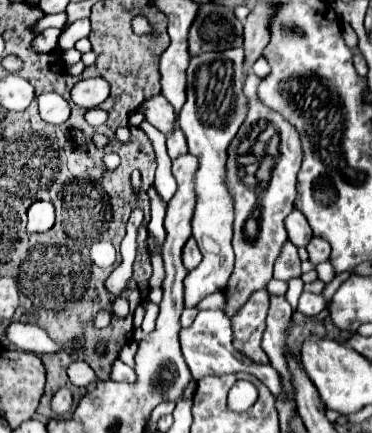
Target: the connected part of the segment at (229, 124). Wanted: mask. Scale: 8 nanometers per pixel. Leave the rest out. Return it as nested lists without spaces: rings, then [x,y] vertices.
[[[242,48],[200,54],[194,56],[188,66],[186,104],[178,114],[178,124],[186,134],[188,152],[198,158],[198,172],[194,176],[196,208],[192,216],[192,238],[204,256],[198,268],[188,272],[184,280],[184,300],[188,308],[196,306],[204,296],[224,290],[234,268],[234,198],[226,184],[226,160],[228,146],[246,120],[246,96],[242,90],[244,80]]]

